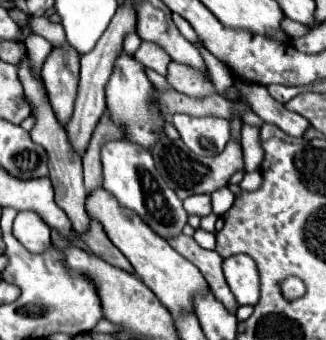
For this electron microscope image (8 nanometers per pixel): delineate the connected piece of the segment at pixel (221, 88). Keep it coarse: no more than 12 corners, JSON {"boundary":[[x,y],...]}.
{"boundary":[[204,46],[200,50],[208,72],[216,82],[216,92],[224,94],[234,82],[228,68]]}

